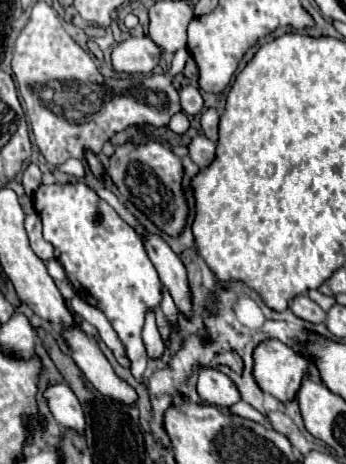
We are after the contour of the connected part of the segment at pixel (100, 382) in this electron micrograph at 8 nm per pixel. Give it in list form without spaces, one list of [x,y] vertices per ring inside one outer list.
[[[77,328],[63,330],[63,338],[71,346],[73,360],[77,362],[77,366],[81,368],[85,378],[101,394],[113,396],[115,400],[121,400],[123,404],[135,404],[137,402],[137,392],[115,374],[113,366],[109,364],[109,360],[101,352],[101,348],[93,340],[89,340],[83,334],[83,330],[77,330]]]

